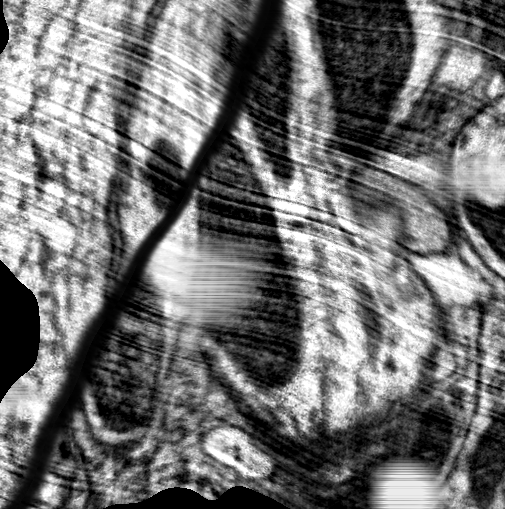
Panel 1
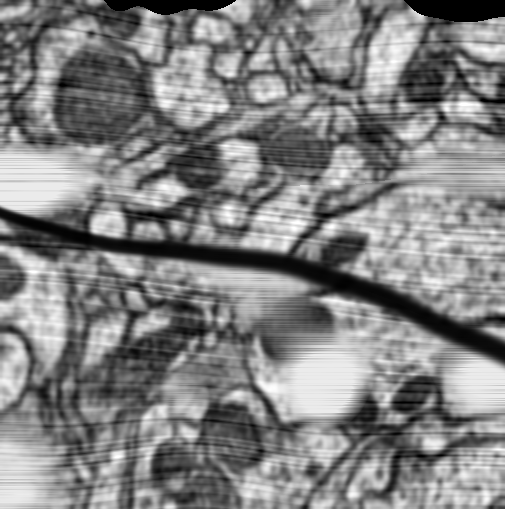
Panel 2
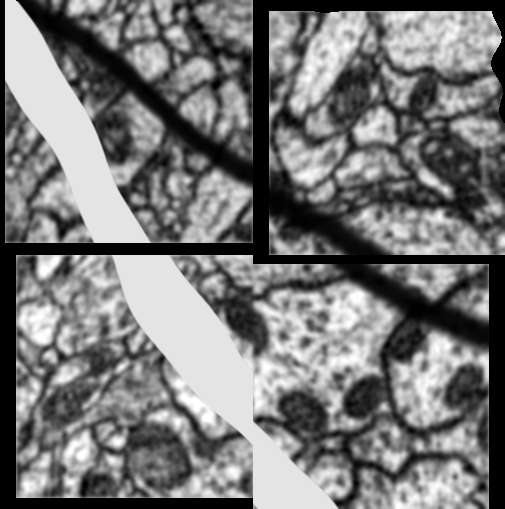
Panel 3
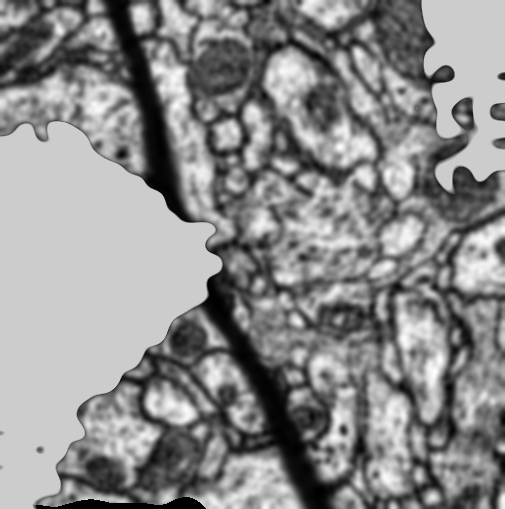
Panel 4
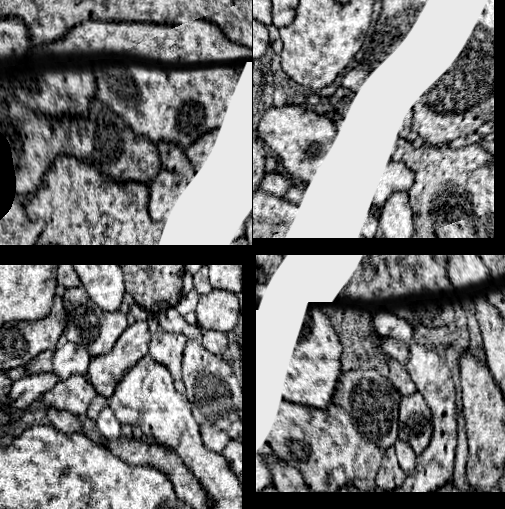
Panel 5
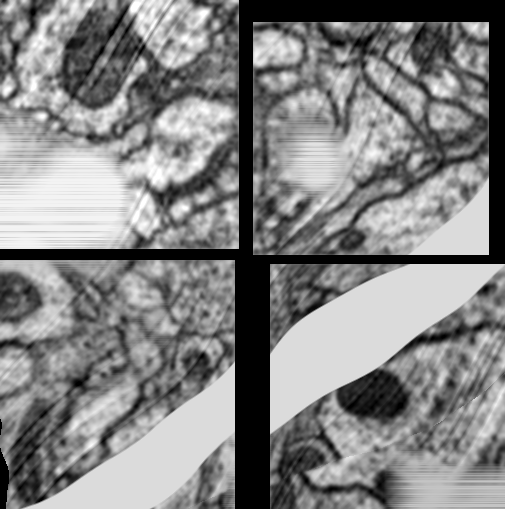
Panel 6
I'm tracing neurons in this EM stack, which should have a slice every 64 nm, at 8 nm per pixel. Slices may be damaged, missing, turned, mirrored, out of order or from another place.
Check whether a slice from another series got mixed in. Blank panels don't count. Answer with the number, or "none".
1

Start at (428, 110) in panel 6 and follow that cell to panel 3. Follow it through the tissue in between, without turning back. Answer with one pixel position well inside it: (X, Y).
(370, 166)

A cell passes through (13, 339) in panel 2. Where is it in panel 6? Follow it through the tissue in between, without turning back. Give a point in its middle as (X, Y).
(10, 367)

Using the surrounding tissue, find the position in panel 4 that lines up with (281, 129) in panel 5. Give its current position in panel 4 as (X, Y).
(289, 78)

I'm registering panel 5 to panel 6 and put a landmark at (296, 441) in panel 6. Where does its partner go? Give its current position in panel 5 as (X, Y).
(374, 370)

